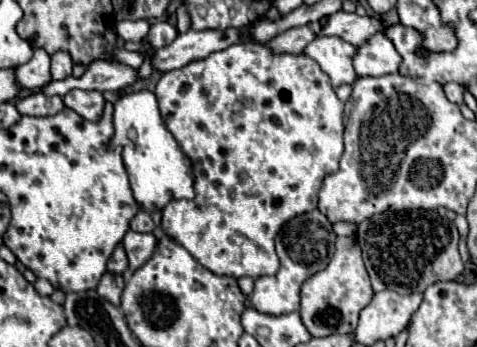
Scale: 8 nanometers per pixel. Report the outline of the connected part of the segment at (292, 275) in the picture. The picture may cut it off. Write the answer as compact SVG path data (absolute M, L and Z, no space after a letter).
M319 210L299 214L299 216L291 218L287 224L283 224L283 228L279 230L279 234L275 238L275 248L277 248L277 256L281 260L281 268L273 276L261 276L255 280L255 290L251 294L253 308L257 312L271 314L271 316L297 312L299 302L301 302L301 284L307 278L311 278L317 272L327 268L327 264L333 256L333 250L335 250L335 238L337 236L331 228L331 222Z

